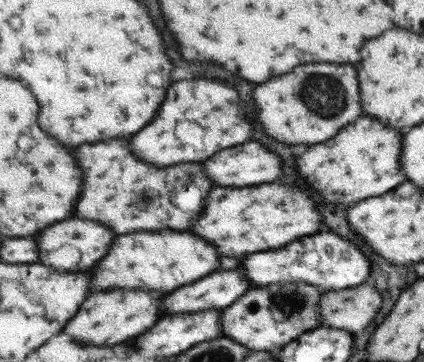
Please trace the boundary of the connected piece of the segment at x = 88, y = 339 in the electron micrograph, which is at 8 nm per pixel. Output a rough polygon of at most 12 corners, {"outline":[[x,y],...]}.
{"outline":[[90,293],[62,332],[129,341],[166,317],[167,293]]}

